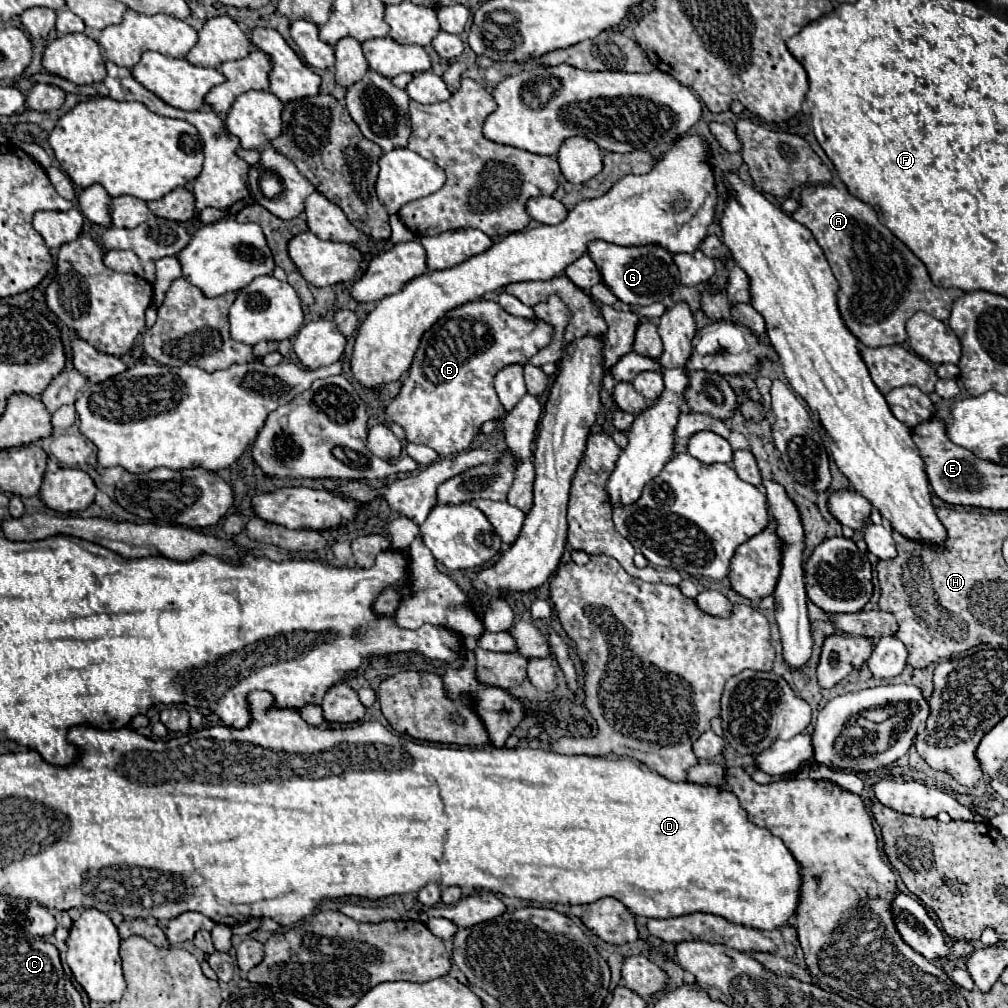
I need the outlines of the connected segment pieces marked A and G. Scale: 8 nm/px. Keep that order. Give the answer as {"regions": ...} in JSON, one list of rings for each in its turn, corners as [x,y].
{"regions":[[[[831,184],[807,186],[801,190],[801,206],[793,214],[807,226],[823,248],[829,266],[839,280],[839,310],[847,328],[869,348],[903,344],[907,340],[905,322],[915,312],[929,312],[937,320],[949,318],[949,290],[937,288],[925,264],[879,222],[877,212],[849,192],[839,192]]],[[[593,240],[587,246],[587,254],[601,272],[603,284],[629,306],[649,306],[653,302],[669,302],[673,290],[679,286],[679,270],[673,262],[673,254],[661,246],[617,246],[603,240]]]]}

